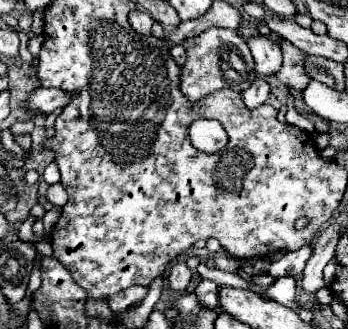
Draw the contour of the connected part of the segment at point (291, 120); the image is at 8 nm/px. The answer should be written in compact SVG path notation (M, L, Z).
M288 94L287 97L287 113L286 113L286 121L287 123L306 131L309 134L312 134L315 130L314 125L310 122L308 118L301 115L297 112L294 106L294 98Z

